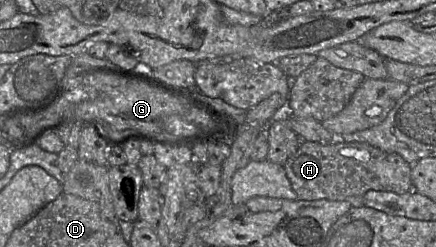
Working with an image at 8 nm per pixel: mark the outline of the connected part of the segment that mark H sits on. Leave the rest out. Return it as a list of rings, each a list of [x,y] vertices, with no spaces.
[[[337,140],[331,144],[302,141],[283,165],[297,200],[346,201],[351,207],[364,206],[363,197],[368,191],[404,194],[413,190],[411,167],[396,153],[384,152],[366,143]]]

